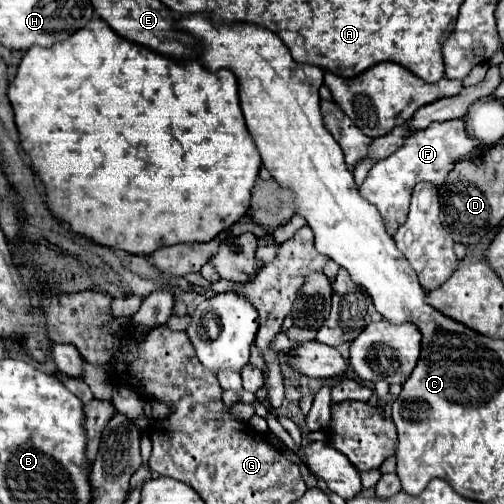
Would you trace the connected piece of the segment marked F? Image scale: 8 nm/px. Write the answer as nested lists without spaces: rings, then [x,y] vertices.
[[[448,120],[448,122],[432,122],[426,130],[416,132],[406,140],[402,148],[398,148],[392,156],[386,160],[380,160],[376,166],[370,168],[368,178],[364,180],[360,188],[360,196],[374,204],[386,224],[386,232],[394,234],[408,216],[410,196],[418,182],[430,182],[432,186],[438,186],[446,180],[448,172],[454,168],[454,158],[470,154],[478,146],[476,138],[466,138],[466,126],[464,120]]]

